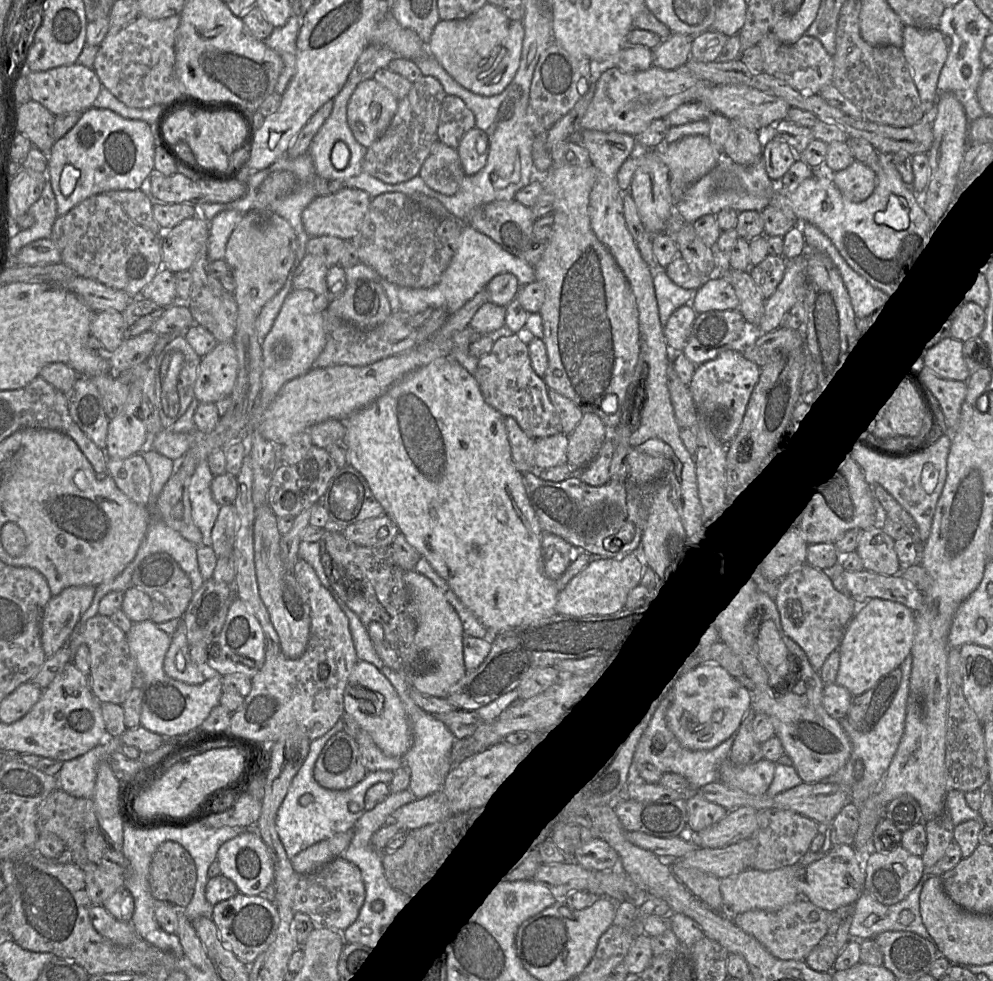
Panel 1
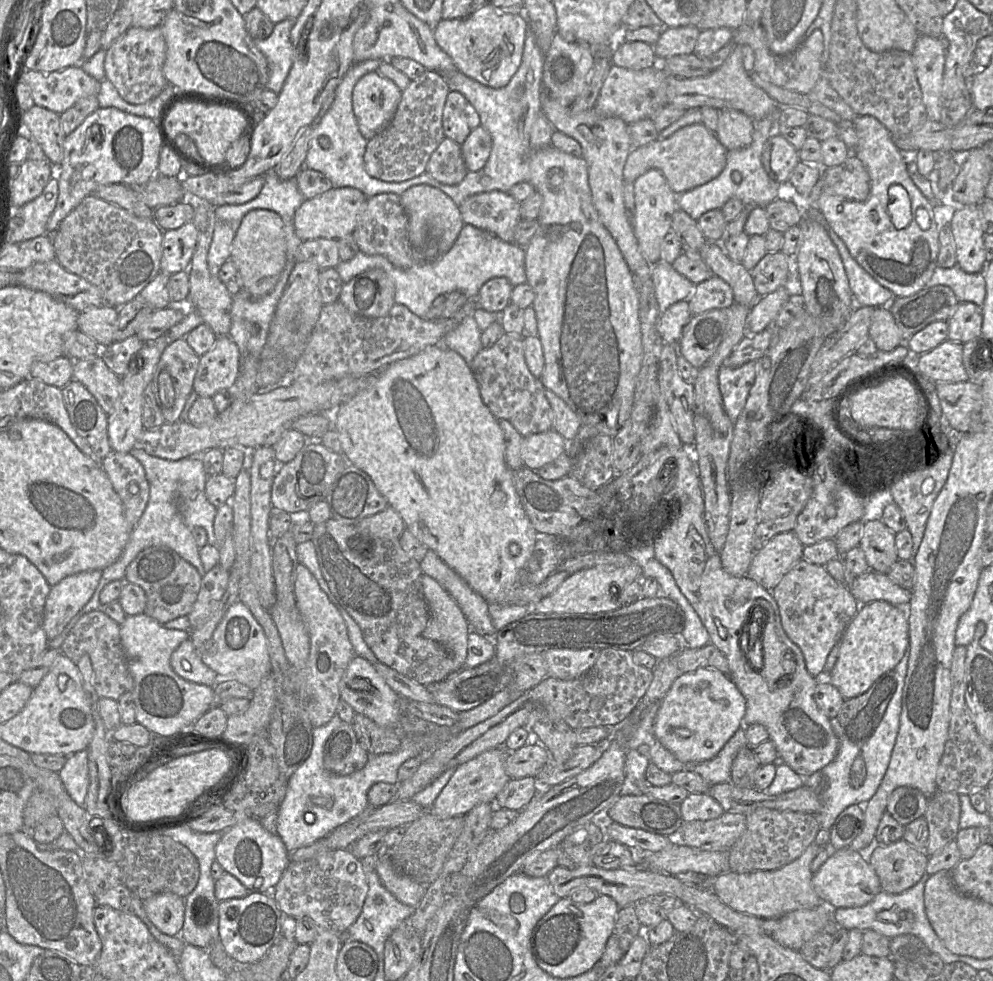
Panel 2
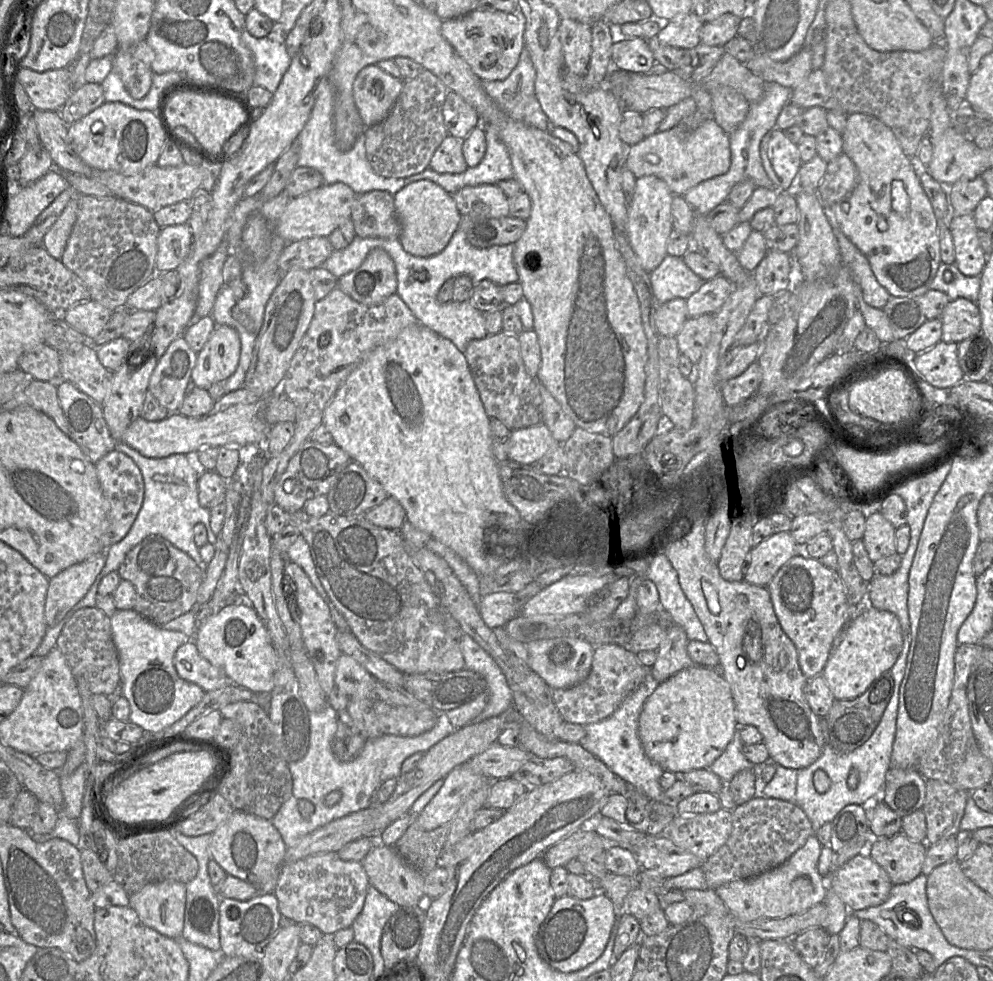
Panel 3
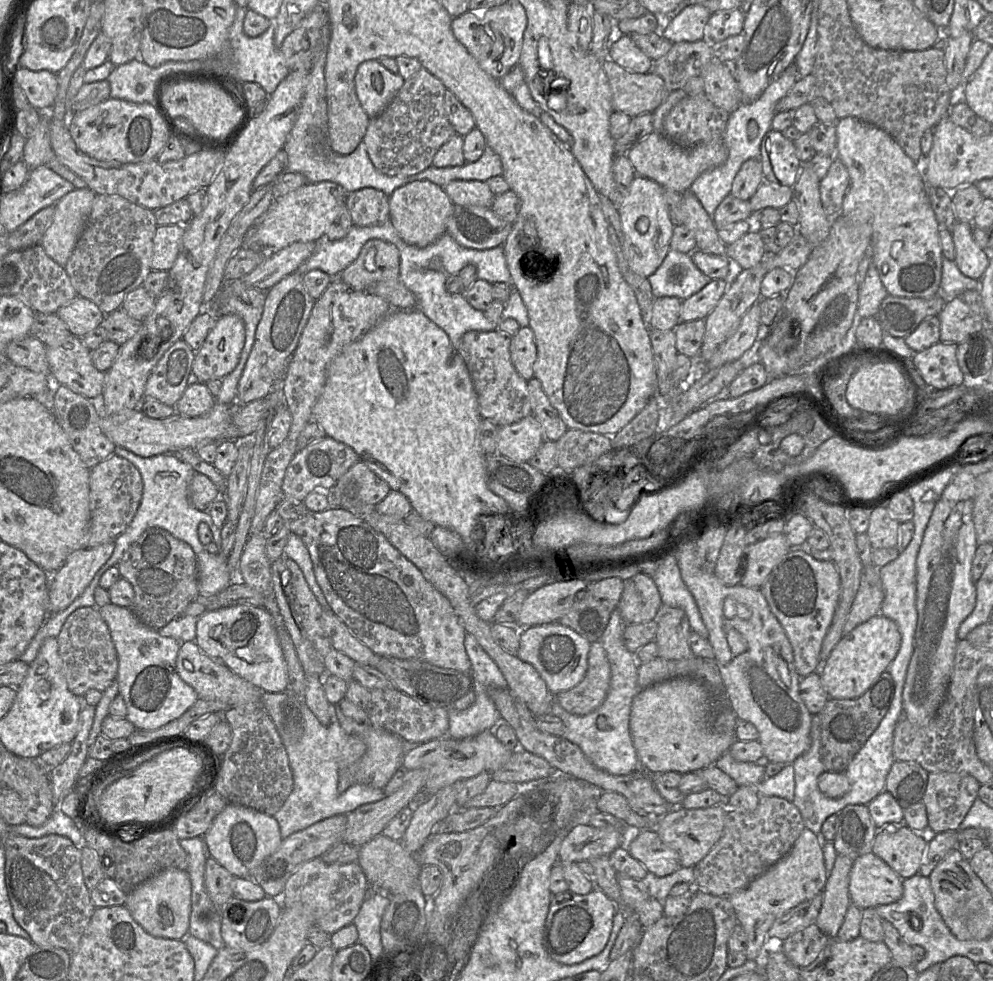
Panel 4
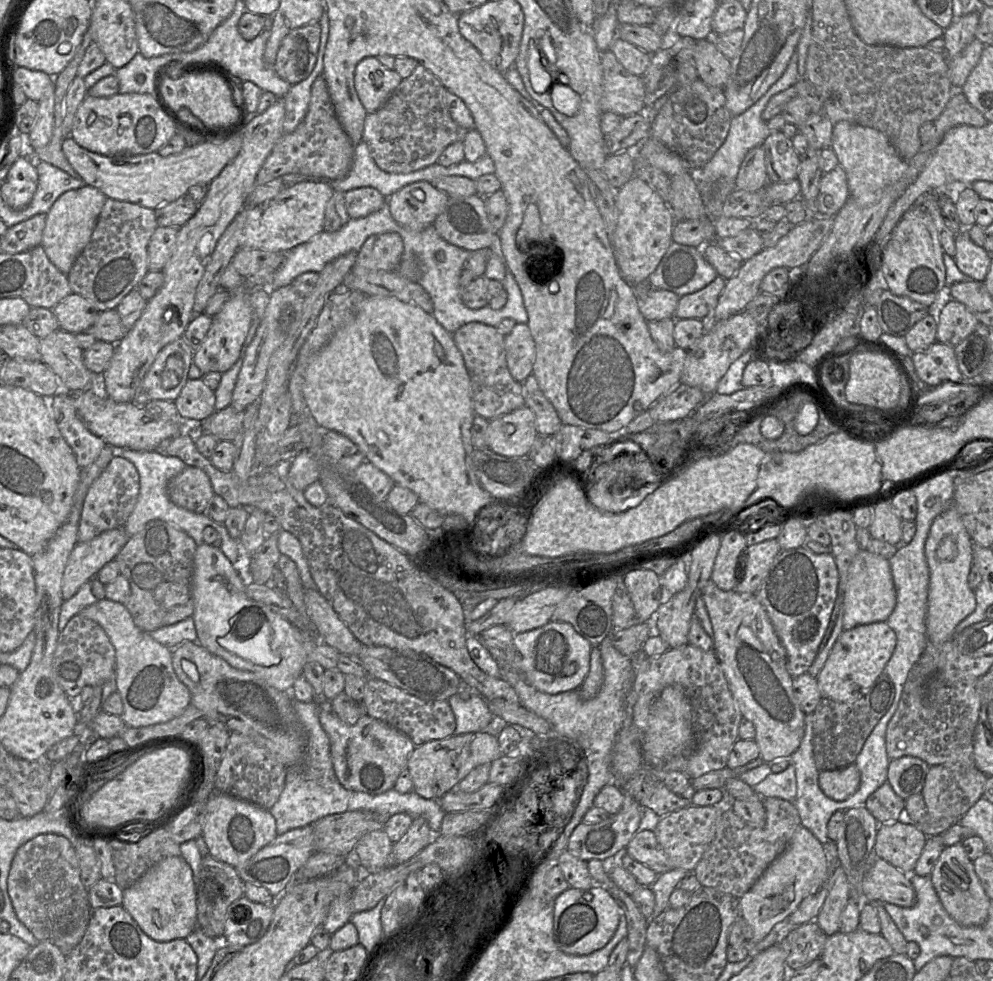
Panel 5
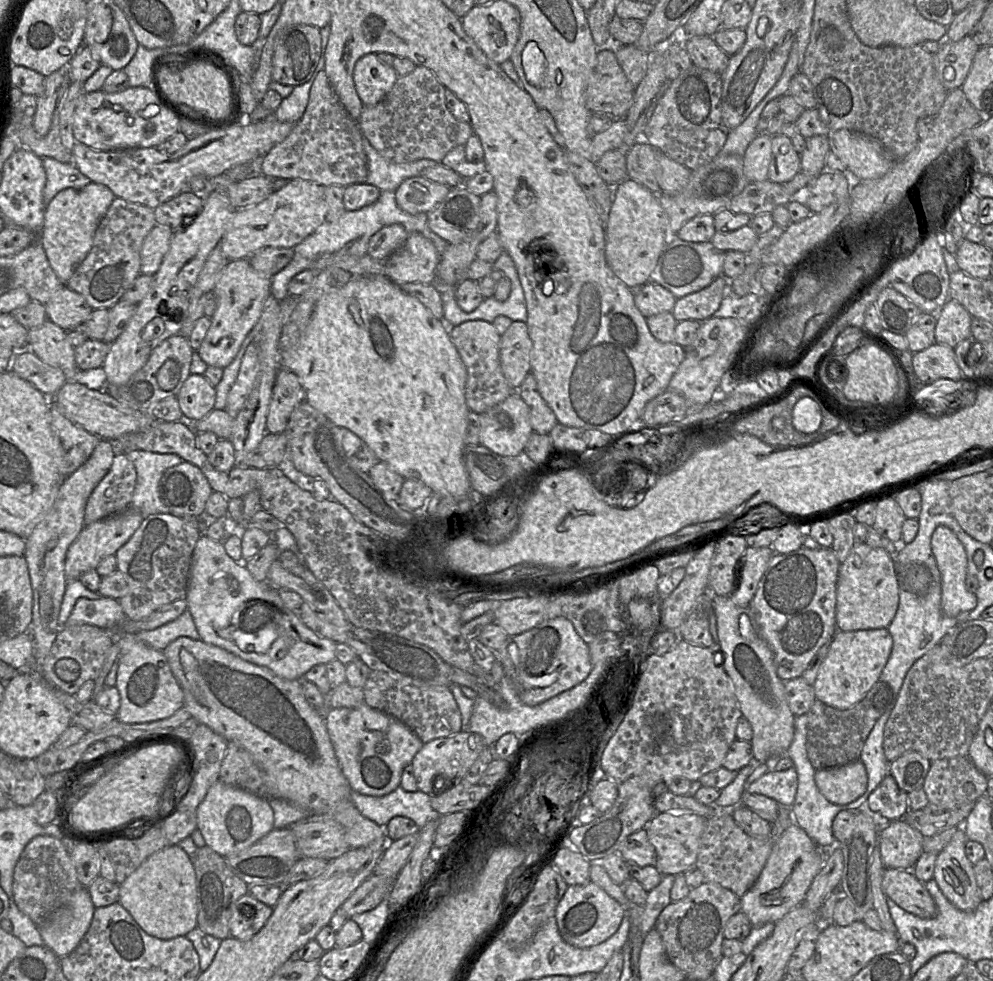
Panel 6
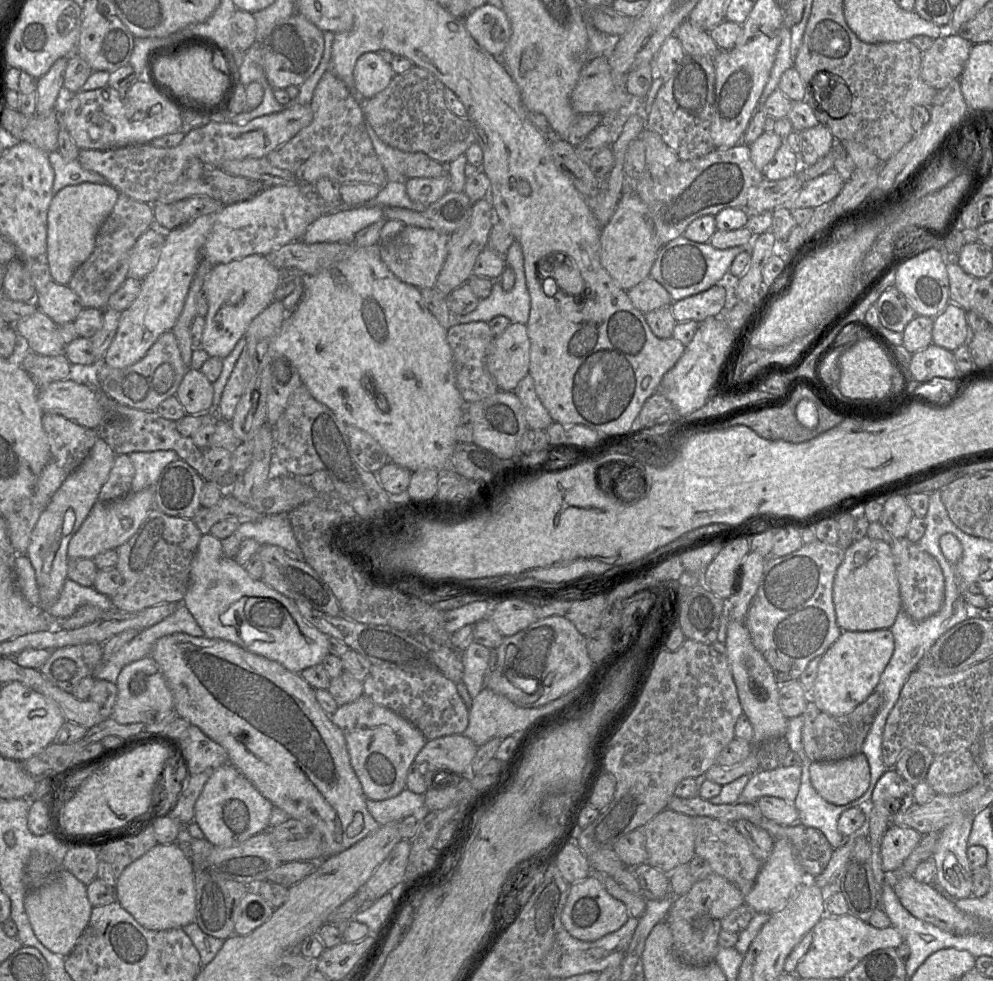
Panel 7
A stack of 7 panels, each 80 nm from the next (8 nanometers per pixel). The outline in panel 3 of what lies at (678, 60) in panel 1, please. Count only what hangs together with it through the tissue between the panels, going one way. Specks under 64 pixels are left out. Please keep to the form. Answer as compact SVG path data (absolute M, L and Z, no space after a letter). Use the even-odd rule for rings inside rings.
M690 12L670 20L664 29L659 30L656 38L662 45L672 46L678 49L691 49L700 43L700 30L703 25L704 22L695 13Z

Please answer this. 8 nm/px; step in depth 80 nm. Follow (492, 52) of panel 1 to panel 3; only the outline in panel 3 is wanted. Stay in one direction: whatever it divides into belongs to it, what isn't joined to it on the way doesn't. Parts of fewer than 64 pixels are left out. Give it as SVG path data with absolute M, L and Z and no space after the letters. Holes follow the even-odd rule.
M520 8L513 12L476 9L458 18L443 20L441 33L481 81L506 79L524 48L526 18Z

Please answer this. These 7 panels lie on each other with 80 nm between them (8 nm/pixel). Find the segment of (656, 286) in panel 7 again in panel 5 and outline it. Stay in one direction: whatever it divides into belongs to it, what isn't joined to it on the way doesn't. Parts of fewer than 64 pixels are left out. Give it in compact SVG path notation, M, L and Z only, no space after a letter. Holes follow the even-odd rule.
M647 288L639 295L639 309L647 322L674 317L679 296L675 293L656 288Z

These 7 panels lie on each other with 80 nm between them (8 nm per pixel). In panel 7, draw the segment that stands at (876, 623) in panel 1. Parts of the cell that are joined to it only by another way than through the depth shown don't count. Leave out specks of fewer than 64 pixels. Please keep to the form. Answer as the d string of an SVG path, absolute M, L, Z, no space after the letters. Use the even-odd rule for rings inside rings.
M890 629L842 631L839 638L822 655L817 677L809 695L825 713L841 716L852 712L872 694L894 651Z

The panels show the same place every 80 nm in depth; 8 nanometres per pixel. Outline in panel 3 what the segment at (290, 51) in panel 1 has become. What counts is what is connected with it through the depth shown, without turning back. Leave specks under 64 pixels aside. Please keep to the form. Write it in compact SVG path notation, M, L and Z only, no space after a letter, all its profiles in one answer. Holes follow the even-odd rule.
M274 22L270 33L263 38L253 37L244 26L242 39L255 61L254 85L275 93L292 57L286 50L286 36L280 22Z

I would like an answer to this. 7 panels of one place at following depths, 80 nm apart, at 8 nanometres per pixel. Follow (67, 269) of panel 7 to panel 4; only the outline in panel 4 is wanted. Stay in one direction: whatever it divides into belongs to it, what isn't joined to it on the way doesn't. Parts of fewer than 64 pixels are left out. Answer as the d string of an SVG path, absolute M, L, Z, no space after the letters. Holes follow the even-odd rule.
M74 189L54 206L55 212L49 227L40 241L45 253L64 267L85 227L95 193L89 189Z

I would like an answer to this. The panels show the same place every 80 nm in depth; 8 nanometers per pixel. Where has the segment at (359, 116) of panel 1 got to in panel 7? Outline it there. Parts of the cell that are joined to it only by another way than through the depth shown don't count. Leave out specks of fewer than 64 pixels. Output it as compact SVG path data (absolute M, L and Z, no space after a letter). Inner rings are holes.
M366 52L359 56L353 70L355 88L365 99L373 98L383 91L394 75L390 64L375 52Z

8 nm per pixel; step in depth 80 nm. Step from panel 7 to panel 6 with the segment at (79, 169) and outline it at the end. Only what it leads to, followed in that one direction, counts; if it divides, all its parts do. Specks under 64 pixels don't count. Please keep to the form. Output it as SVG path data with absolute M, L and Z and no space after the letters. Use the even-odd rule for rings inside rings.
M45 157L42 165L46 174L46 183L43 189L43 203L47 206L55 195L63 189L81 189L91 183L74 163L62 163L53 158Z

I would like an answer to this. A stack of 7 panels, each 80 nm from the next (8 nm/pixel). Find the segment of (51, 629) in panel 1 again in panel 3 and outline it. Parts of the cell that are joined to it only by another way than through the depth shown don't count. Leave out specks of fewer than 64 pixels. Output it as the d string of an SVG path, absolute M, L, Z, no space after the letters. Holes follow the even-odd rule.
M106 552L74 564L49 579L44 616L47 627L60 623L87 594L107 560Z

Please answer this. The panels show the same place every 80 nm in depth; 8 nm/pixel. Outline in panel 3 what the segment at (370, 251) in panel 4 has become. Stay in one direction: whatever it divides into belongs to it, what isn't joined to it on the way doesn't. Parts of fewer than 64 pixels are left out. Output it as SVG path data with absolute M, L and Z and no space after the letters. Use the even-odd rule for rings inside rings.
M377 248L372 250L359 268L338 278L340 290L356 302L375 306L397 290L397 275L389 254Z

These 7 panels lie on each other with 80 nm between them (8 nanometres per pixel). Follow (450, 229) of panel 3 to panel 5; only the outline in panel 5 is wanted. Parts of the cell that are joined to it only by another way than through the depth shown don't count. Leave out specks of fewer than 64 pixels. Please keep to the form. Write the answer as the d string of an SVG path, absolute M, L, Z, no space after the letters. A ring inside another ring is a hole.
M417 181L394 192L387 198L392 218L411 231L422 231L433 225L443 211L449 196L430 182Z

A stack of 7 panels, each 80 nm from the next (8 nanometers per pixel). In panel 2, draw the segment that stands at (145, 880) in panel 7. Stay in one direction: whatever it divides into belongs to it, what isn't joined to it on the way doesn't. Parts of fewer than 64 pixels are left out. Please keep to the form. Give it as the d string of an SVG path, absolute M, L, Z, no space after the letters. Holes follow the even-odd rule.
M161 893L143 901L149 920L164 934L179 936L184 923L185 899L173 893Z

